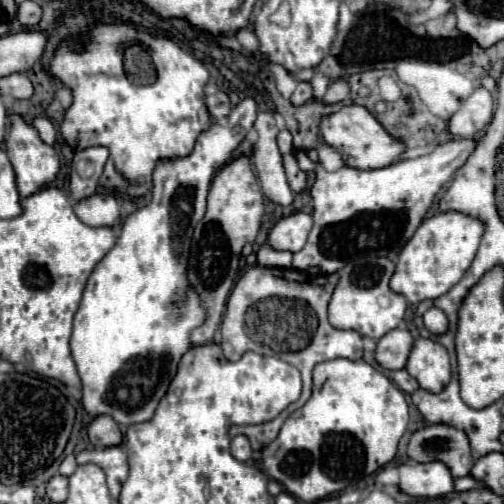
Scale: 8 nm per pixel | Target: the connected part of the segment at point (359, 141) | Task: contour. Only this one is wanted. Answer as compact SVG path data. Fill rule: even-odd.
M347 105L341 111L329 115L321 123L321 135L327 145L335 147L347 165L355 169L379 169L393 163L393 159L405 149L405 145L397 139L393 139L379 121L361 105Z

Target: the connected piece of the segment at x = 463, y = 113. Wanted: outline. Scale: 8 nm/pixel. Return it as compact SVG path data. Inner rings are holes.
M477 87L449 119L449 131L453 137L479 137L491 123L495 111L493 95L485 87Z

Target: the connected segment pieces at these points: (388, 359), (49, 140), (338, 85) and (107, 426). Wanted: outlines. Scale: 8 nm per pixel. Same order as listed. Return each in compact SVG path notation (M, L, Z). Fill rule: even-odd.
M393 329L377 341L375 359L383 369L403 369L413 349L415 337L409 329Z
M37 117L37 119L33 121L33 125L35 125L35 129L37 129L39 135L41 135L41 139L43 139L47 145L53 145L53 143L55 143L55 127L53 127L53 123L51 123L47 117Z
M337 79L337 81L331 81L329 83L329 89L327 89L327 93L323 95L323 103L339 103L339 101L345 101L345 99L349 99L349 85L347 85L347 81L343 81L343 79Z
M101 415L89 425L89 441L99 449L117 447L123 443L123 433L109 415Z

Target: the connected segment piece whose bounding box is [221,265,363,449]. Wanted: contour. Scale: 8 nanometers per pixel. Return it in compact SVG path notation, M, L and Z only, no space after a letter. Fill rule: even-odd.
M249 267L237 285L233 287L227 299L227 311L221 321L221 335L223 335L223 353L229 361L237 361L243 353L255 351L259 355L271 355L283 359L297 367L303 377L303 395L297 403L285 409L279 417L263 425L247 425L247 427L231 427L229 435L245 435L251 441L253 449L263 449L269 445L277 431L281 429L283 421L289 417L291 411L305 405L311 397L311 373L313 367L327 359L347 357L347 359L361 359L363 355L363 337L349 329L335 329L327 321L327 303L337 287L339 273L331 275L309 275L297 269L267 269L267 267Z

